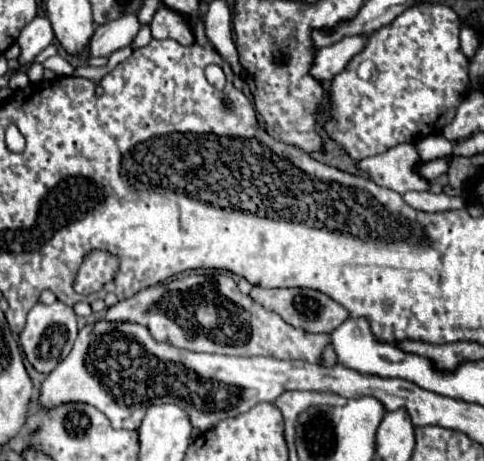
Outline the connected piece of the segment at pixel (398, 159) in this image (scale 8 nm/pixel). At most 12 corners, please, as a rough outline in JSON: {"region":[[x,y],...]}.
{"region":[[417,146],[359,160],[375,184],[405,194],[429,190]]}

